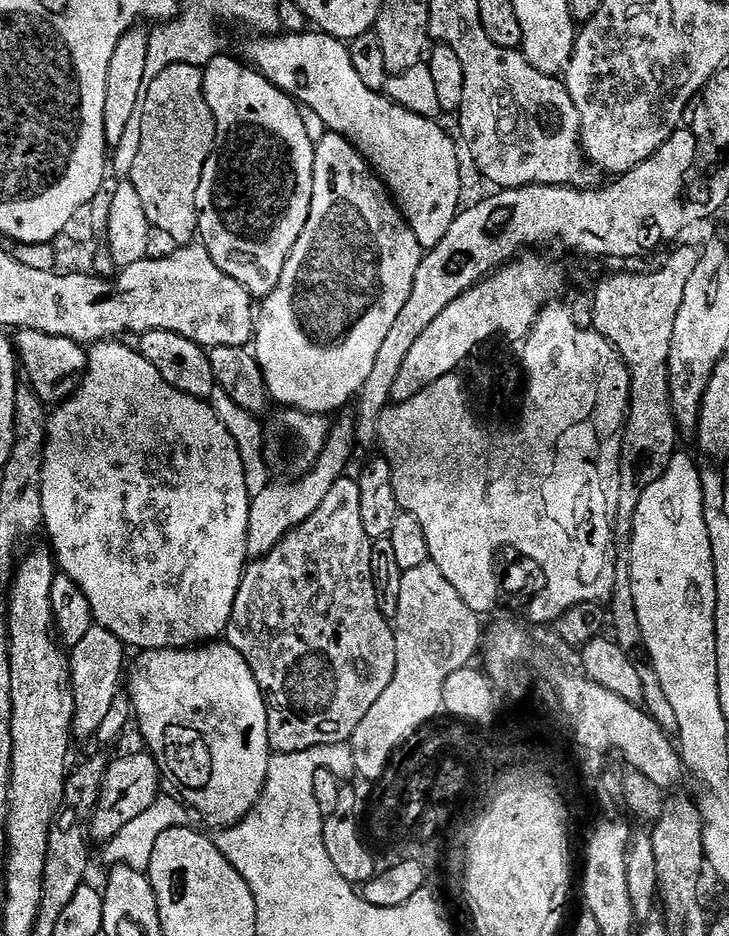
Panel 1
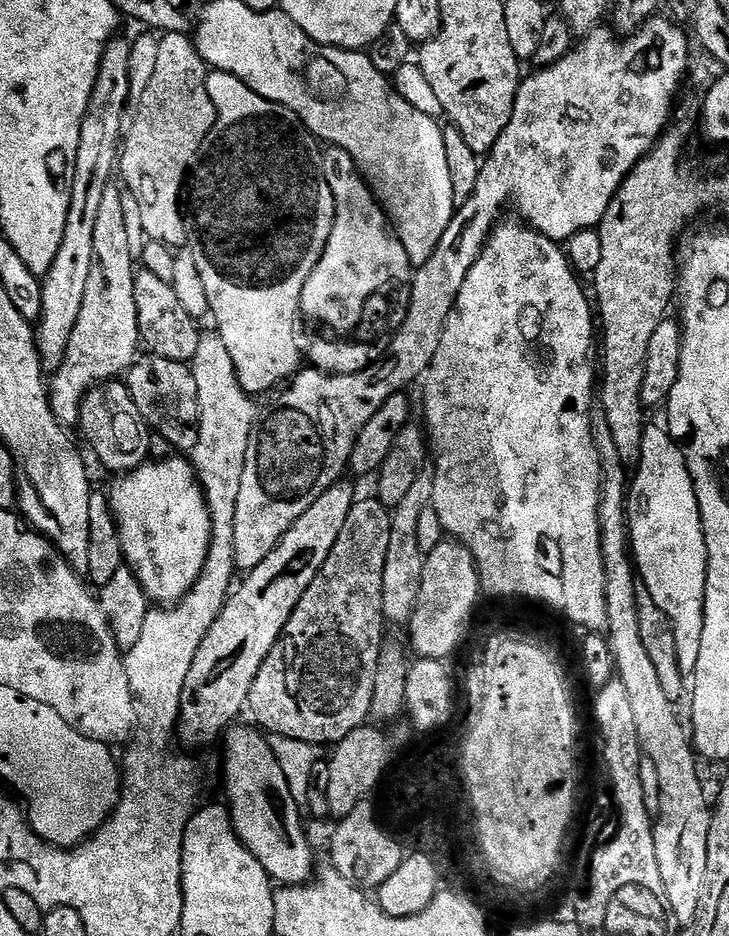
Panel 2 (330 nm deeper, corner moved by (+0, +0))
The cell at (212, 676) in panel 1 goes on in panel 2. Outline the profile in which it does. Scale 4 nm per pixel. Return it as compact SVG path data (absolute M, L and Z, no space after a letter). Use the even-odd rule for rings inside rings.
M233 726L228 729L223 737L224 744L224 792L228 813L232 815L232 825L238 834L238 838L262 862L262 866L268 871L268 875L280 886L293 884L307 884L313 879L312 868L312 844L304 833L304 824L300 821L301 805L290 794L290 782L286 782L286 774L282 774L282 766L278 766L278 758L274 758L274 750L269 737L263 731L252 728L240 728Z

